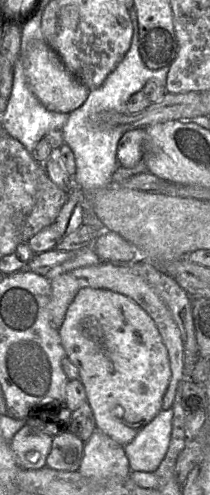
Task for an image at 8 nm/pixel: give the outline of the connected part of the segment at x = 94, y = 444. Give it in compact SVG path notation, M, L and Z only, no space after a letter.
M95 429L84 443L79 472L90 479L126 479L130 473L124 446Z

